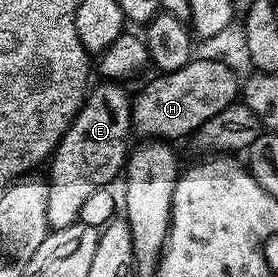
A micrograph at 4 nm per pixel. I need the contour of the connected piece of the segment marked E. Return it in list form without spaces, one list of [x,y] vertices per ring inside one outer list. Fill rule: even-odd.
[[[99,82],[86,93],[82,108],[75,120],[67,127],[67,133],[59,139],[50,157],[51,176],[47,181],[47,226],[48,229],[68,228],[78,221],[82,204],[89,194],[98,188],[106,188],[115,175],[122,173],[129,155],[127,134],[132,131],[132,97],[122,83]]]

